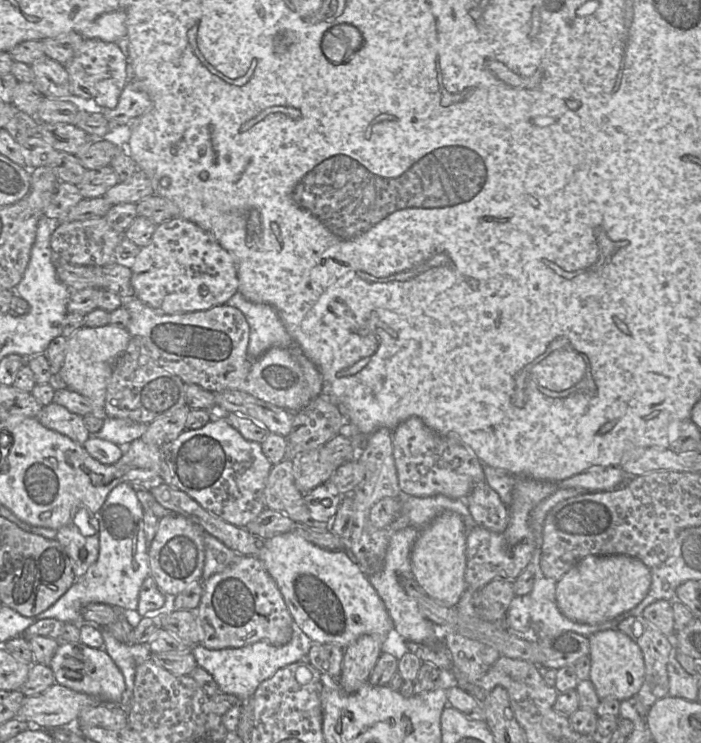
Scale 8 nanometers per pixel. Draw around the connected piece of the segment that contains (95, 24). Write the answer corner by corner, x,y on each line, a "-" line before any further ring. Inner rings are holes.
126,10
104,13
92,21
81,22
76,26
75,32
84,39
119,43
122,39
128,39

